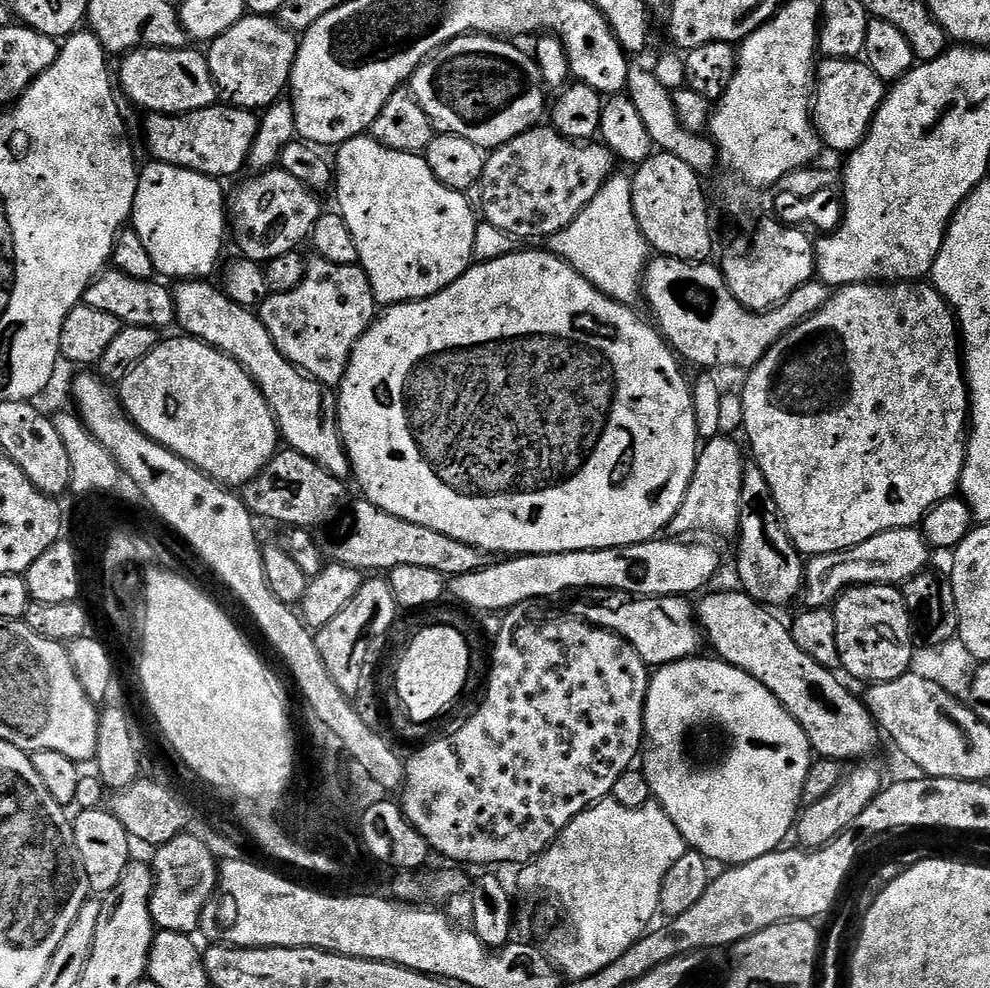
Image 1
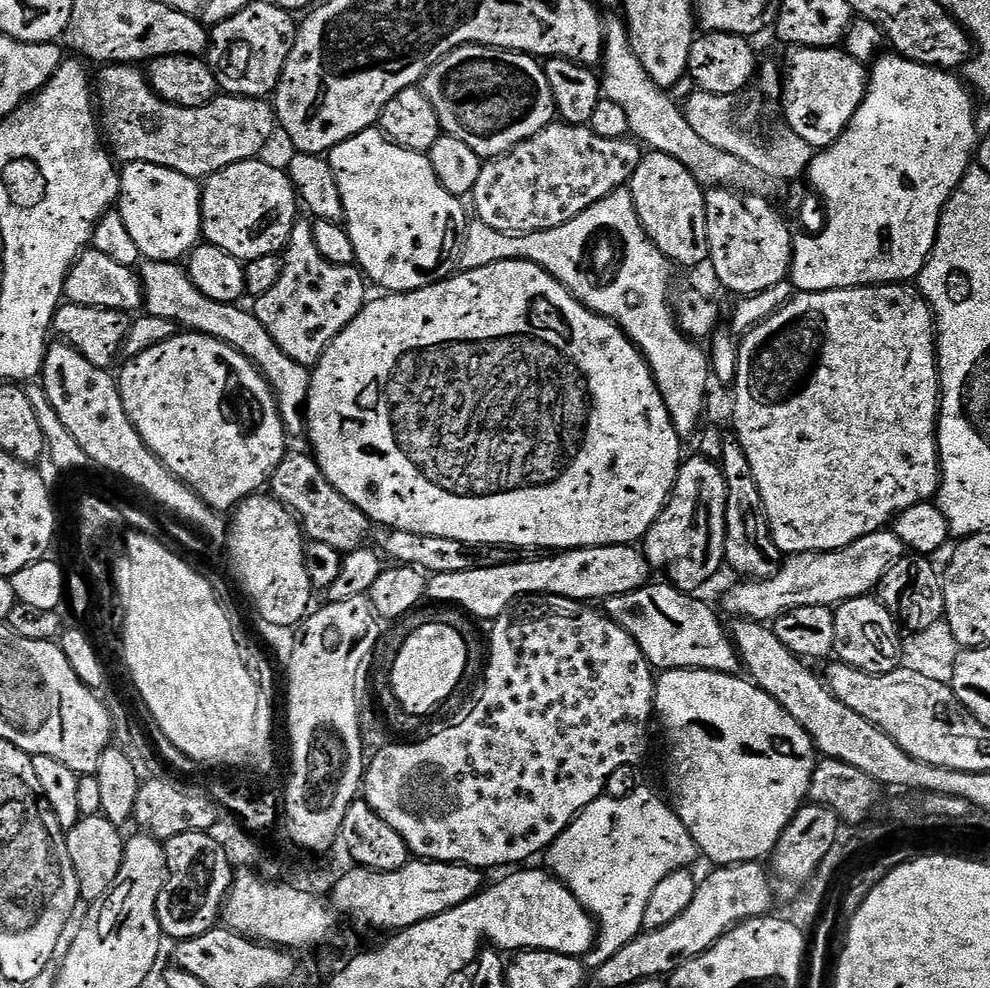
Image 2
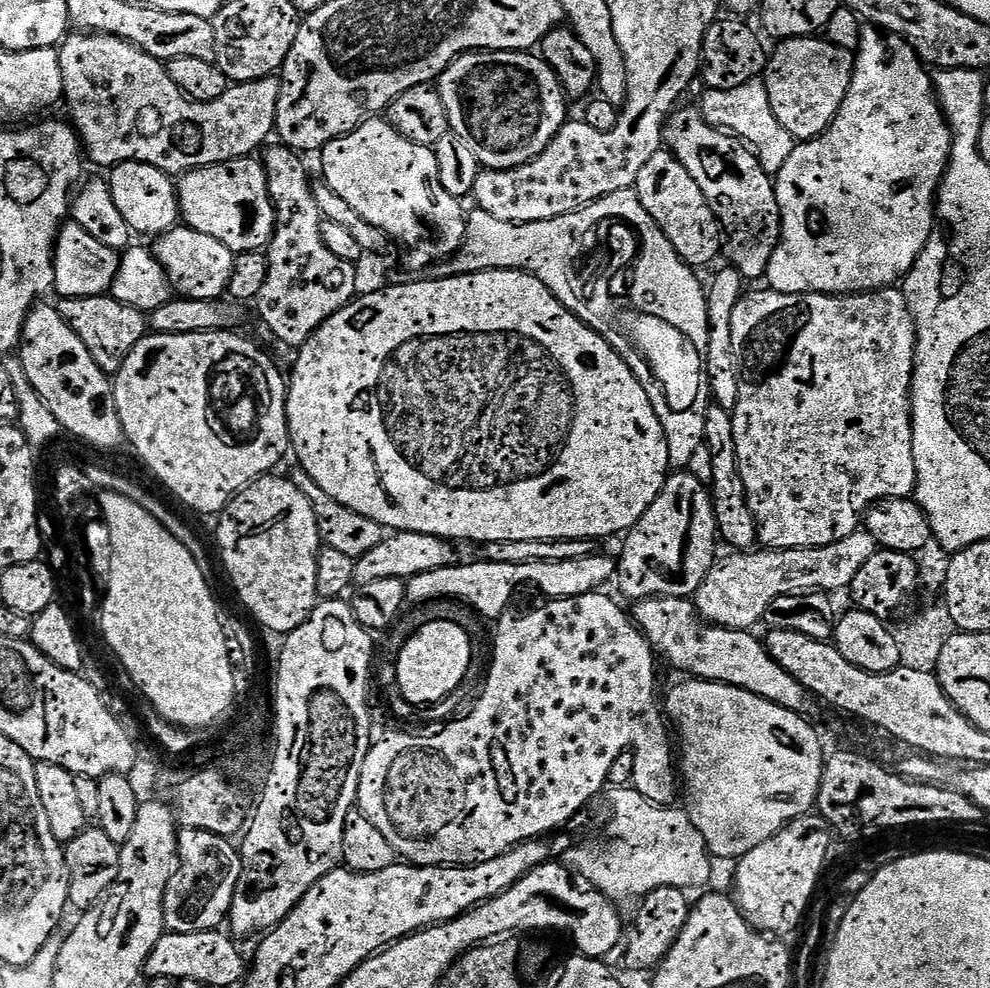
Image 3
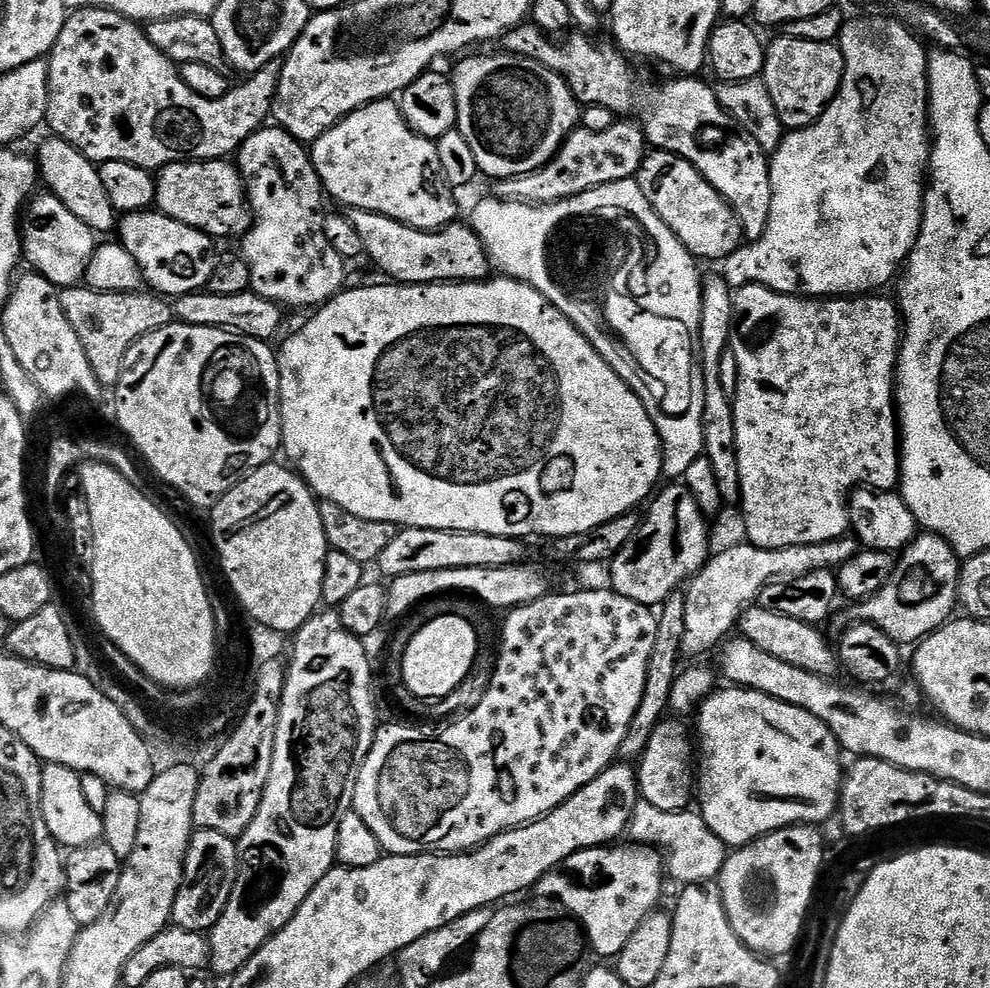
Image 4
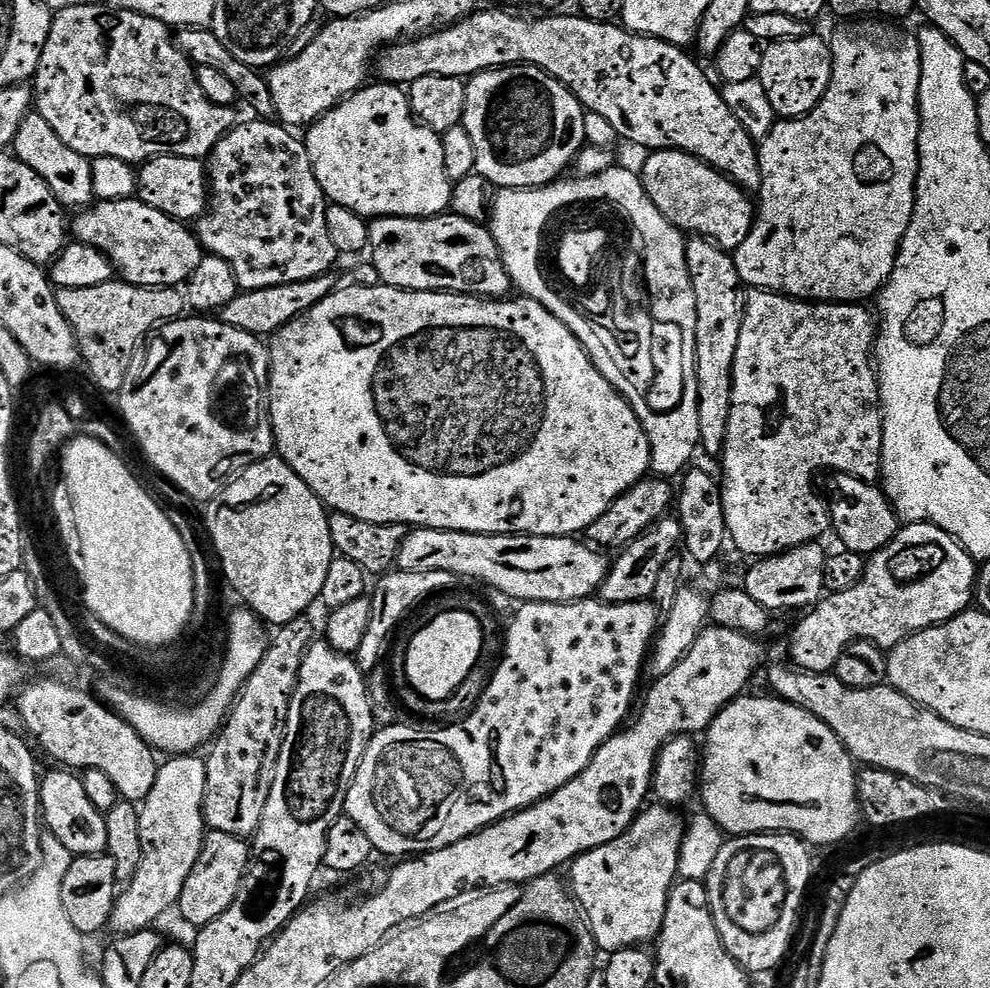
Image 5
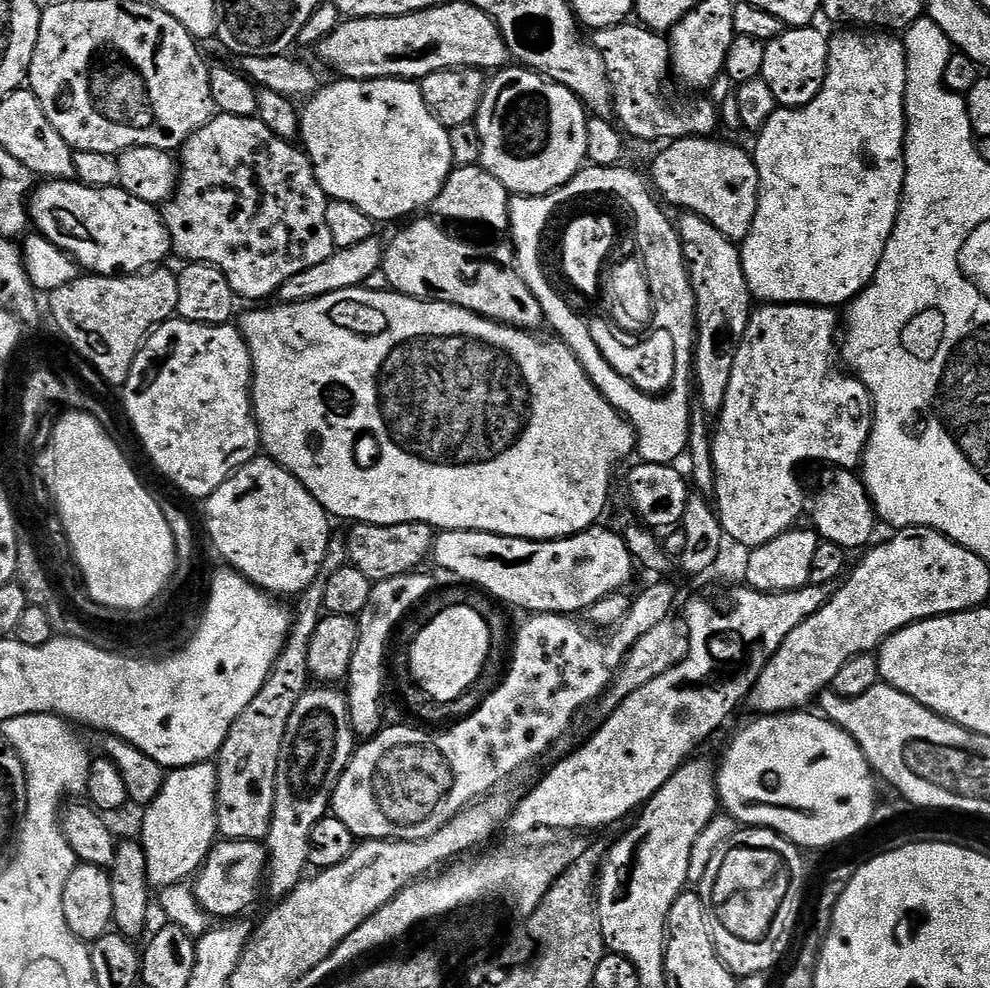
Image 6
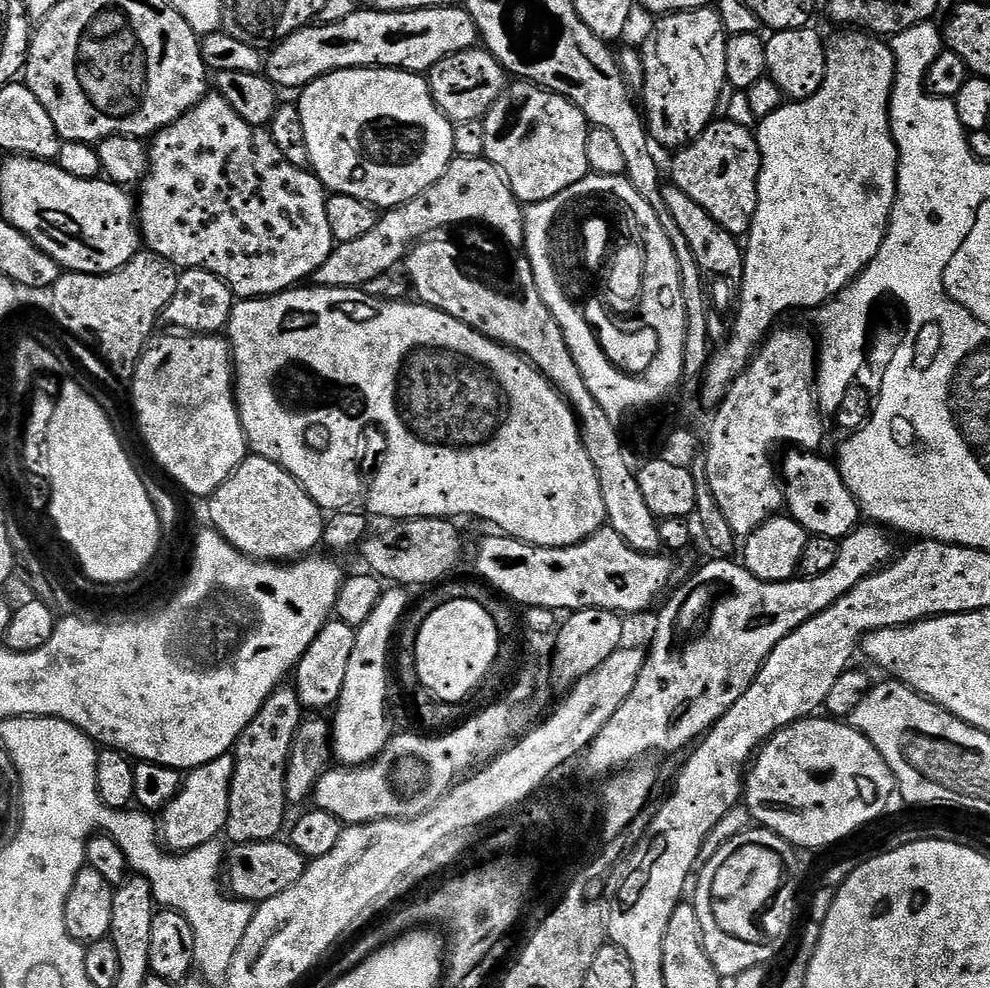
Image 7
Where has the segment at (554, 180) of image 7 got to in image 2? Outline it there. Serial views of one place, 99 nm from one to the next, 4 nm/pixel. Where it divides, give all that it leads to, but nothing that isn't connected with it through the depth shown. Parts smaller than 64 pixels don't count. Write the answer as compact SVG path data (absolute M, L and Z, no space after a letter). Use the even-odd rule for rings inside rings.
M464 44L424 75L422 87L438 114L441 129L470 146L482 158L500 156L534 138L557 115L541 61L526 52Z

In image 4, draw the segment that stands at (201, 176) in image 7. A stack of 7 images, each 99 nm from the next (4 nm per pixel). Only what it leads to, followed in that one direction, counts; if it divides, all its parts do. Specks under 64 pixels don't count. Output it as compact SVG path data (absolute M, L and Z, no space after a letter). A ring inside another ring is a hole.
M265 126L250 134L250 138L246 138L239 152L235 153L234 163L245 182L246 199L253 215L252 226L242 237L244 243L242 255L250 270L251 291L285 309L312 310L319 305L327 304L345 287L346 261L338 254L338 250L334 250L334 246L330 246L330 242L326 242L324 229L326 193L312 165L309 149L283 128Z

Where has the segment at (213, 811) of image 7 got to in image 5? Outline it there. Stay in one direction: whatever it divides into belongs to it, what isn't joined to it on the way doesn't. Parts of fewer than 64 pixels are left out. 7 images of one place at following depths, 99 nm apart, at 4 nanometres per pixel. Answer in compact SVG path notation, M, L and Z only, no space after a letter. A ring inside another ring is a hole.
M200 754L172 756L158 767L158 778L154 778L154 790L139 805L142 822L142 862L138 862L138 870L127 881L128 888L116 897L116 909L112 912L111 931L116 934L143 932L151 929L159 916L175 909L180 902L182 886L186 878L190 878L190 870L194 870L194 862L198 862L200 851L204 845L206 825L204 823L204 795L206 794L205 757Z

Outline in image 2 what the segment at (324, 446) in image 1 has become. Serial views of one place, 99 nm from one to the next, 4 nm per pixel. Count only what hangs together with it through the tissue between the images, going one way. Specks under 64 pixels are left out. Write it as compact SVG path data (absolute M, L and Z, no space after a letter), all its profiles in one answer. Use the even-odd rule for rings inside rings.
M144 260L139 265L140 283L144 285L144 308L147 315L158 318L170 318L184 330L201 332L203 336L213 336L226 342L231 348L237 348L247 360L259 368L265 380L276 395L276 405L280 407L280 416L284 419L284 427L289 433L303 433L306 428L306 409L308 392L312 388L312 377L305 365L294 362L294 358L282 351L278 342L270 338L266 326L256 316L255 311L244 309L240 304L214 302L214 298L206 298L188 277L188 269L183 263L171 260Z

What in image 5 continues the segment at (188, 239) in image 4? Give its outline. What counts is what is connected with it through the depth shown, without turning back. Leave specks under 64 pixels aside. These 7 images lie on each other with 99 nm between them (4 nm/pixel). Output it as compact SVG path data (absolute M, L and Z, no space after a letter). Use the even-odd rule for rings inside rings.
M139 198L130 200L101 200L75 213L76 221L71 221L70 232L81 244L89 244L112 263L118 270L119 279L125 284L142 286L143 288L175 288L183 285L198 270L198 262L206 255L196 239L195 231L190 230L187 223L162 214L162 210L154 210L154 206L146 206Z

